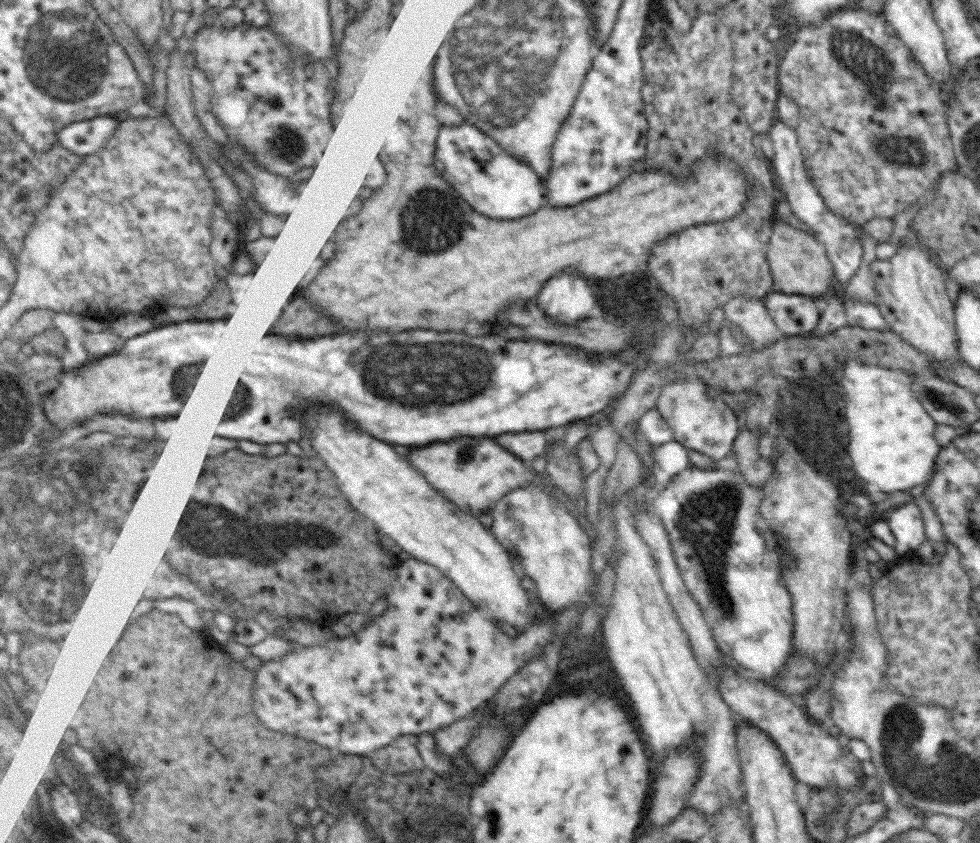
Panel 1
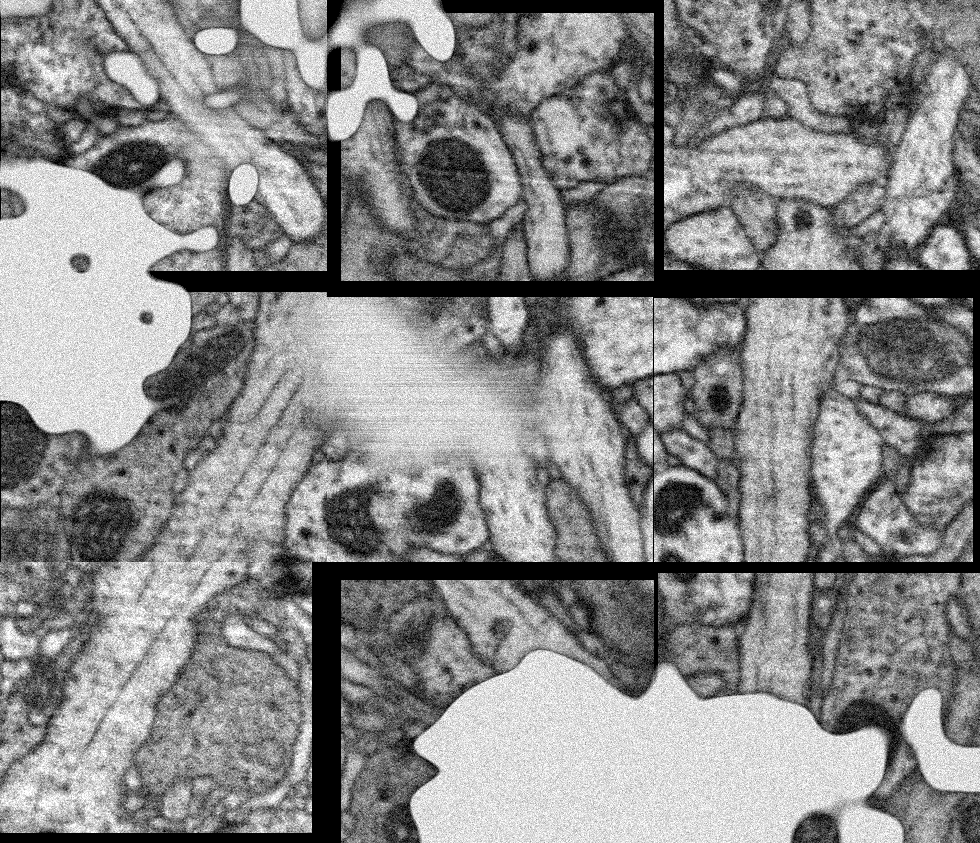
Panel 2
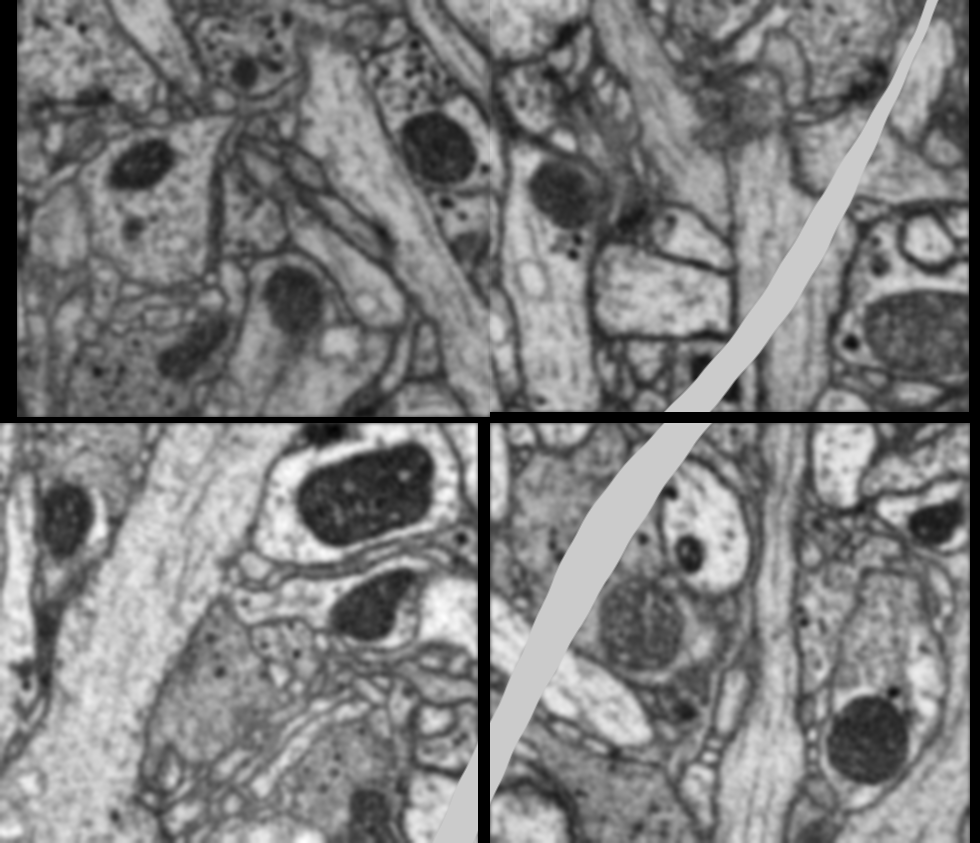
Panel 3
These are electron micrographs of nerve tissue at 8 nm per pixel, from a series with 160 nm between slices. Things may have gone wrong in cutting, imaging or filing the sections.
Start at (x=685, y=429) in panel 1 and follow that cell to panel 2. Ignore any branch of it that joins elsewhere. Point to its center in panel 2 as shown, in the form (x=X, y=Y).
(x=661, y=400)

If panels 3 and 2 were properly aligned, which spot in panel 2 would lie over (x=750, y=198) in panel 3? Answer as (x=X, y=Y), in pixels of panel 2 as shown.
(x=784, y=203)

